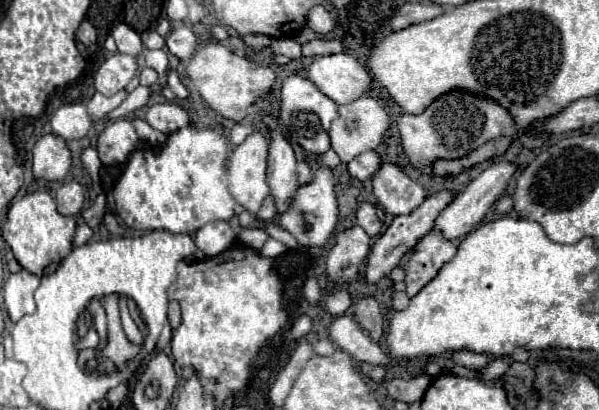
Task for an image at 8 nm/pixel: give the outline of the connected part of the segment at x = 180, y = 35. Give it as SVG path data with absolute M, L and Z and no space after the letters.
M179 27L173 29L167 35L167 49L169 53L173 53L175 57L179 57L181 61L187 61L193 57L195 49L197 49L197 37L193 35L193 31L189 27Z

